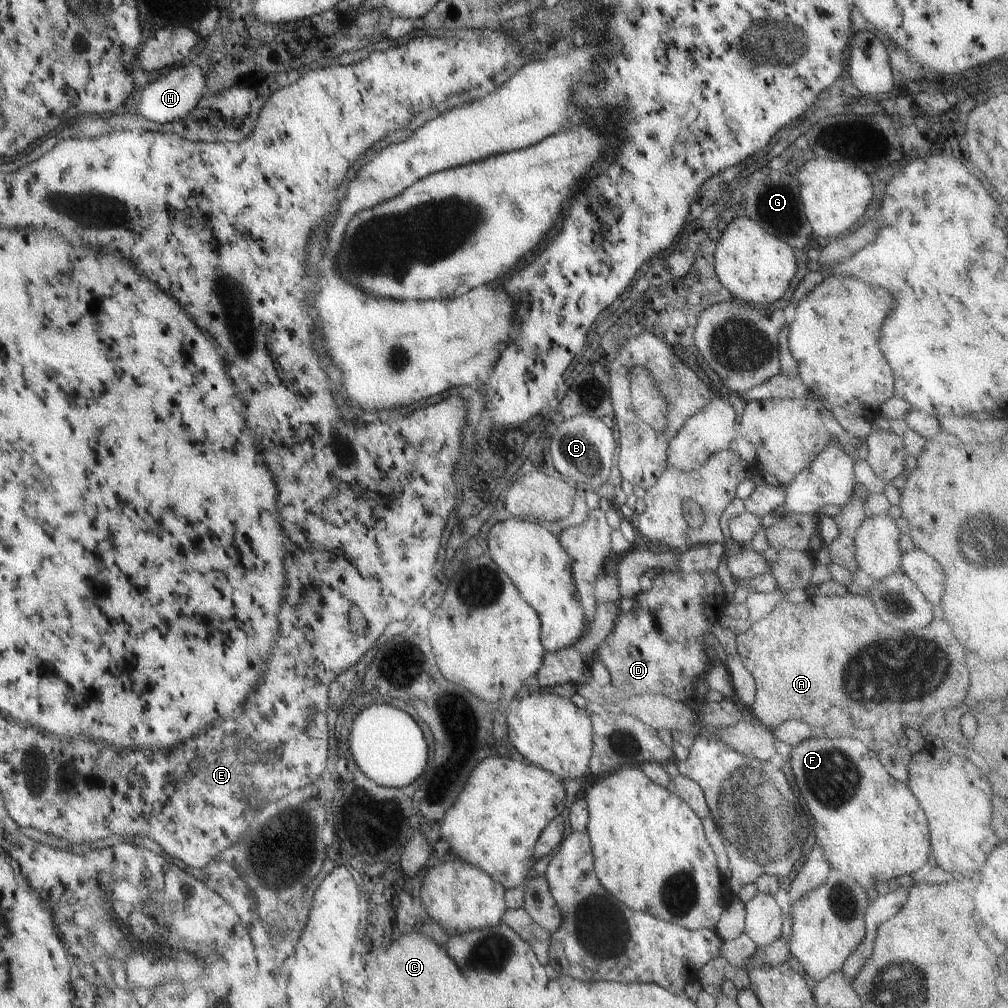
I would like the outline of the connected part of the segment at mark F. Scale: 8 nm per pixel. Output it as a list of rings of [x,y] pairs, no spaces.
[[[807,737],[792,745],[789,768],[795,786],[805,800],[805,808],[813,822],[815,840],[831,869],[839,869],[861,888],[876,882],[887,882],[903,874],[912,875],[930,861],[928,824],[917,799],[905,783],[895,780],[881,766],[876,754],[855,737]]]

